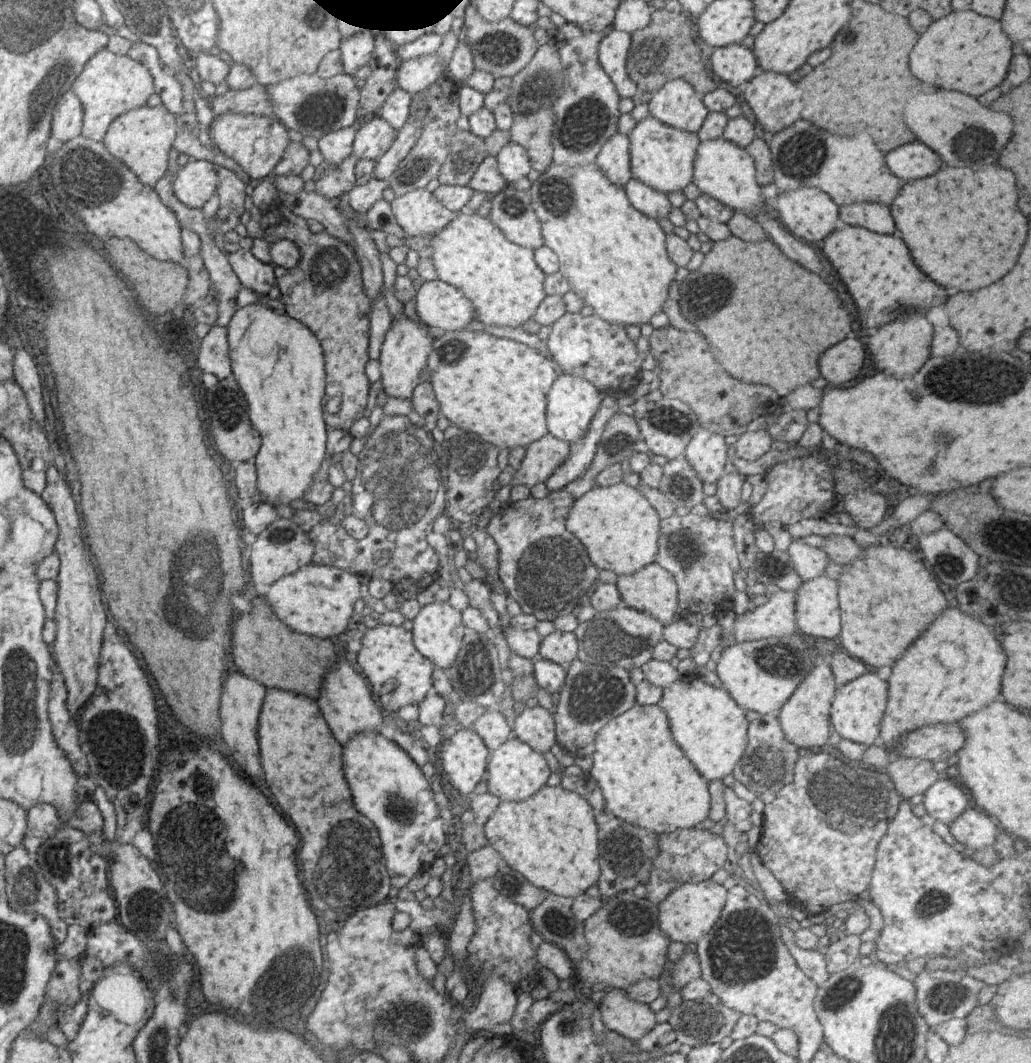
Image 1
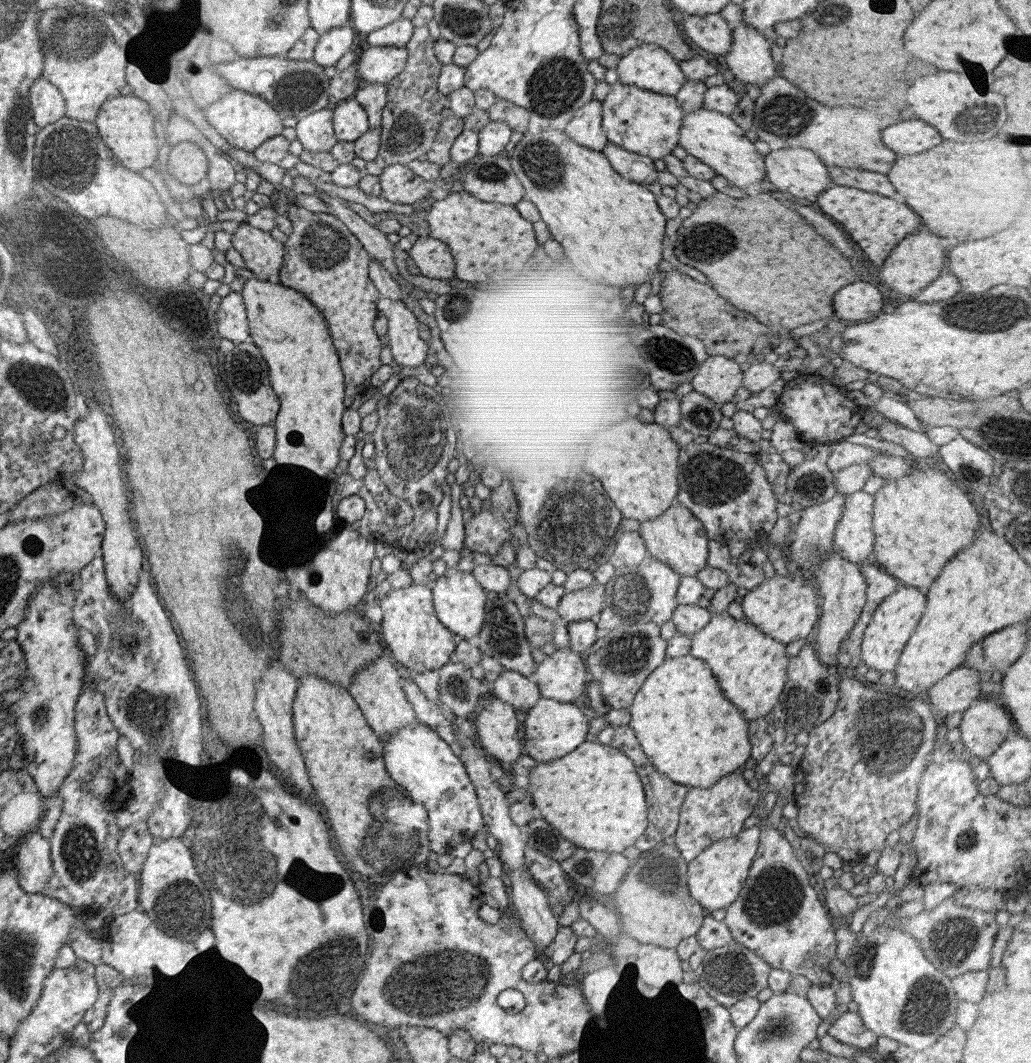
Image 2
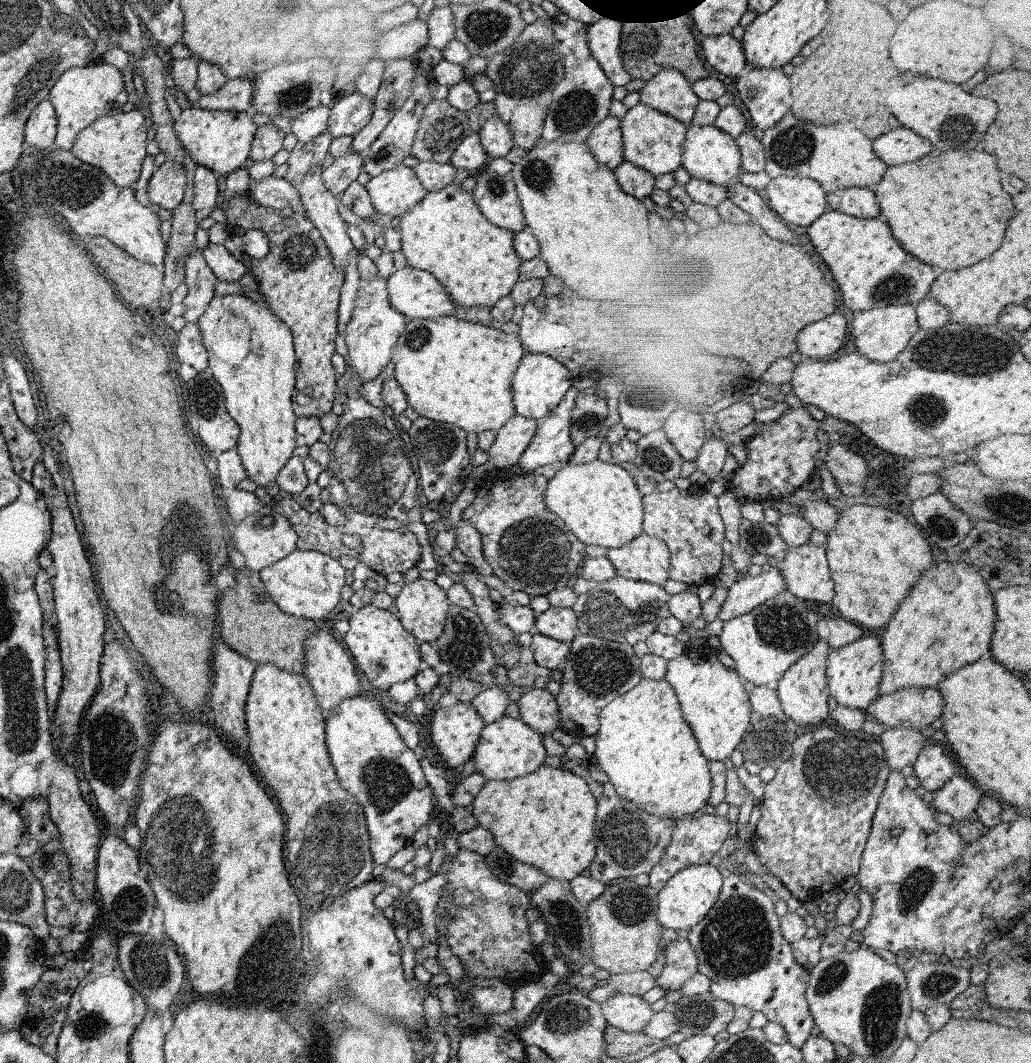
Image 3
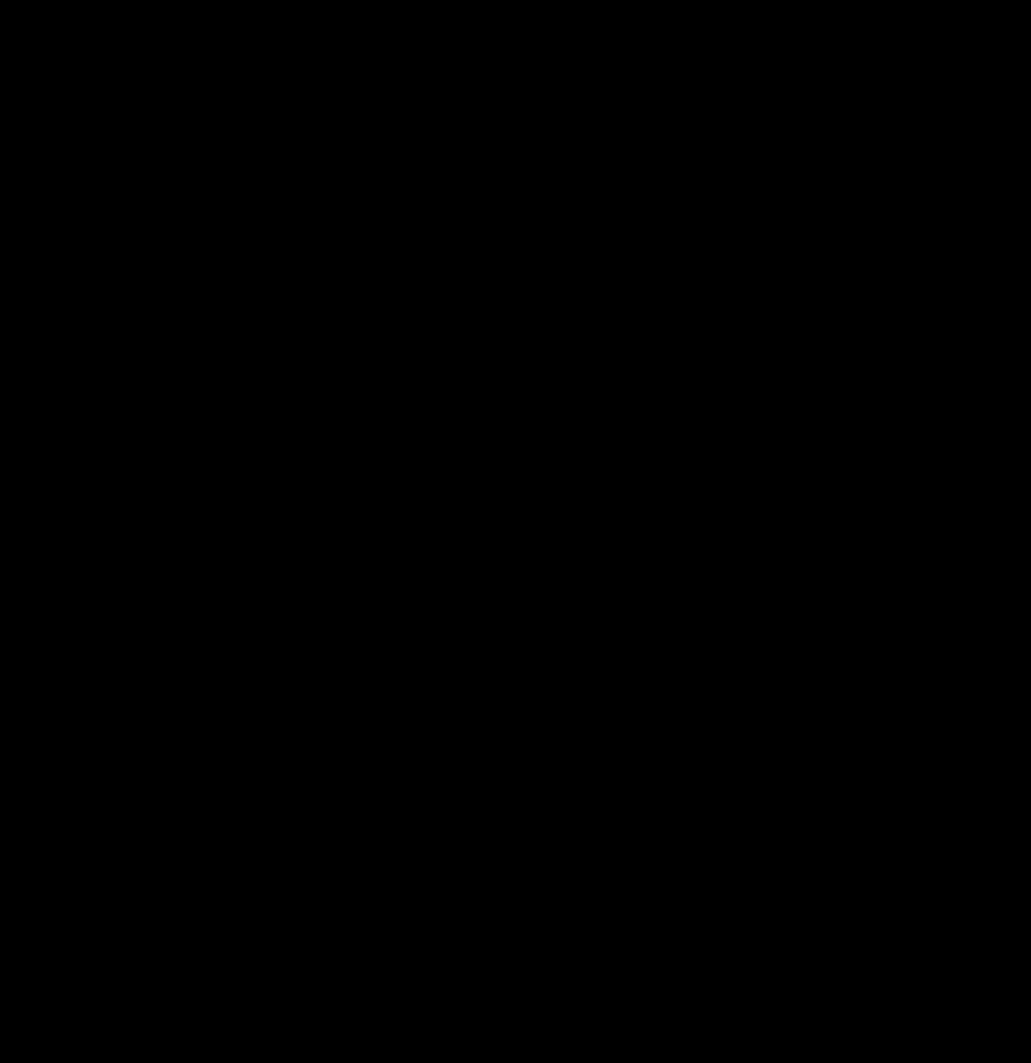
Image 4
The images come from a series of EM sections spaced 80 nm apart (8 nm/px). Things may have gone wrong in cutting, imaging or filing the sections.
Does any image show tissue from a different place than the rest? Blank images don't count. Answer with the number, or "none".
none

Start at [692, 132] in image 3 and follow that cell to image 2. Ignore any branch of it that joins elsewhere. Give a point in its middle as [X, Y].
[710, 136]

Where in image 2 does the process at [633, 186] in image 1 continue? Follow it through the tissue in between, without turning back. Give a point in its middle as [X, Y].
[638, 169]

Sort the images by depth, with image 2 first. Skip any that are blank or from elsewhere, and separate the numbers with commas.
2, 1, 3

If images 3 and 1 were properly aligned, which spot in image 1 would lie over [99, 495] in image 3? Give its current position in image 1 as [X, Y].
[107, 507]

